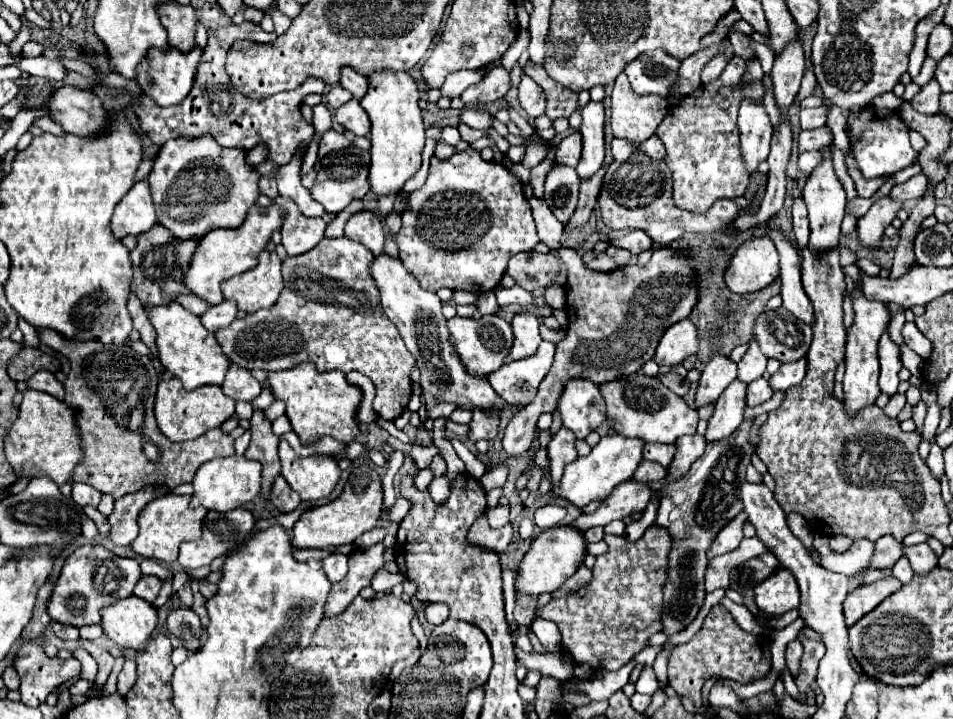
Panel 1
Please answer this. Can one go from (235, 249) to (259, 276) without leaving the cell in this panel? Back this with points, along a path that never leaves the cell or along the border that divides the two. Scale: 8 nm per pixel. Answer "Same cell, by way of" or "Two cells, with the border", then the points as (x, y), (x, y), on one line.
Two cells, with the border (223, 298), (222, 283), (226, 279), (234, 277), (234, 275), (245, 273), (251, 268), (256, 267), (258, 255), (264, 249), (267, 249)

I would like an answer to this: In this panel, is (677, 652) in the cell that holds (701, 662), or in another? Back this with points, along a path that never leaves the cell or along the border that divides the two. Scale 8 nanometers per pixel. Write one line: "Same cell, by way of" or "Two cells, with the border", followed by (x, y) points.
Same cell, by way of (688, 661)

